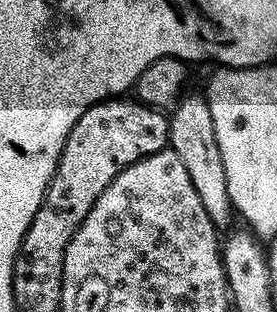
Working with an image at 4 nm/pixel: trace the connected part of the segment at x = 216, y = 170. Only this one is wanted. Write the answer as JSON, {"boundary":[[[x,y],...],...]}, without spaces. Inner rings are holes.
{"boundary":[[[198,94],[179,97],[177,106],[169,111],[168,117],[169,149],[180,156],[188,177],[192,179],[192,188],[196,188],[196,196],[200,196],[200,204],[204,204],[204,212],[208,212],[212,224],[219,231],[229,231],[230,221],[235,221],[236,211],[228,196],[228,176],[224,172],[224,156],[220,152],[220,144],[216,144],[216,124],[212,124],[209,101]]]}

